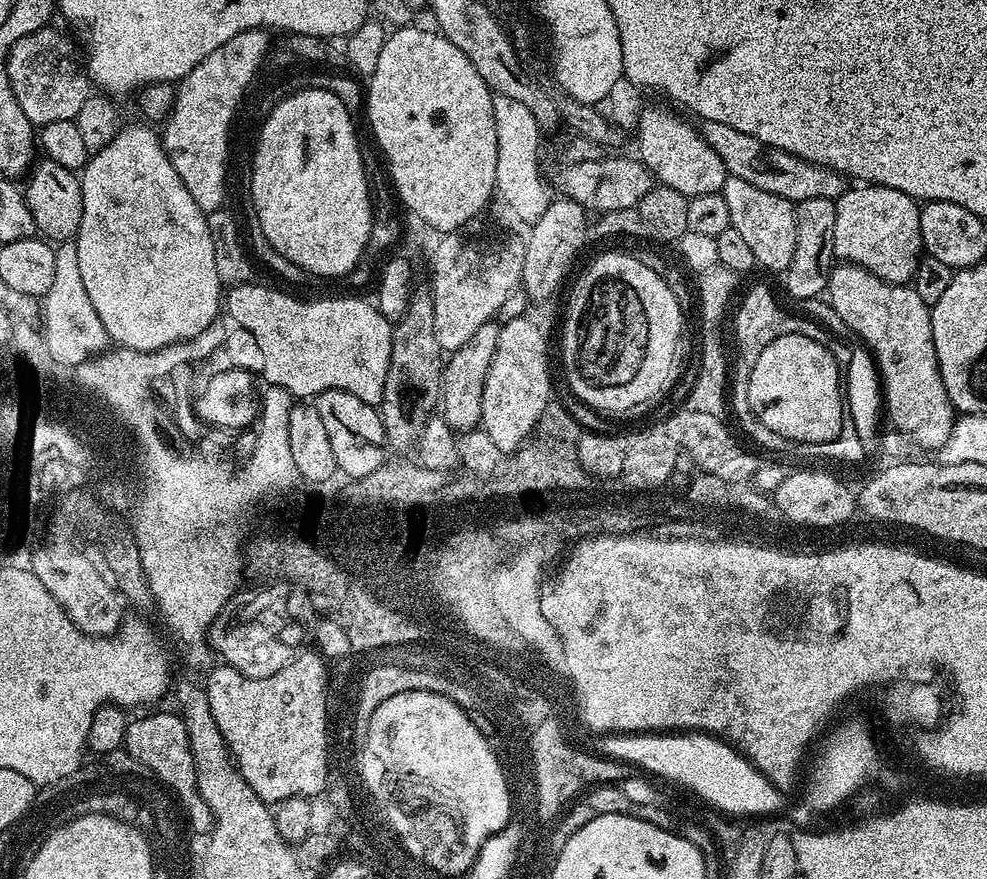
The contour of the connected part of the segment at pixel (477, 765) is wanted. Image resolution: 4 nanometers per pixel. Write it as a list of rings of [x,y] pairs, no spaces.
[[[414,690],[406,694],[394,694],[394,698],[382,702],[382,706],[378,706],[374,714],[370,714],[368,722],[367,745],[376,756],[389,763],[394,770],[408,776],[425,777],[431,783],[437,783],[443,792],[448,792],[464,808],[468,832],[473,838],[482,838],[485,841],[504,828],[511,818],[511,794],[505,787],[504,772],[488,747],[487,738],[480,735],[478,726],[459,704],[433,692]]]

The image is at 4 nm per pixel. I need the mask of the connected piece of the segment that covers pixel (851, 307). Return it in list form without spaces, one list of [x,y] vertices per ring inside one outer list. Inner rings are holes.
[[[837,263],[828,274],[826,297],[832,312],[857,336],[859,343],[868,349],[875,360],[883,389],[883,407],[892,419],[895,431],[901,437],[909,436],[920,448],[938,450],[950,436],[954,423],[954,409],[946,394],[938,358],[934,350],[932,309],[908,284],[891,284],[856,264]]]

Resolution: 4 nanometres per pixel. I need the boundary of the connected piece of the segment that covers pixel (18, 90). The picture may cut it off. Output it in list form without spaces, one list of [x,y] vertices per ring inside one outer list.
[[[45,26],[38,29],[34,34],[29,36],[23,36],[18,38],[18,42],[14,42],[14,46],[8,53],[8,77],[12,83],[12,89],[14,90],[14,98],[18,98],[18,106],[22,106],[22,114],[26,114],[26,118],[30,118],[30,122],[34,126],[41,124],[49,124],[50,122],[66,122],[67,120],[75,120],[78,110],[82,110],[82,102],[86,102],[86,98],[90,95],[90,77],[80,64],[76,61],[76,52],[72,49],[72,44],[63,36],[60,32],[55,32],[55,27]]]

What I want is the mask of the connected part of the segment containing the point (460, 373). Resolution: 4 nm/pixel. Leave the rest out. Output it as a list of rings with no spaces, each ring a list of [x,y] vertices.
[[[493,322],[484,324],[471,337],[466,346],[451,353],[444,361],[444,373],[440,376],[439,407],[442,409],[444,421],[456,434],[473,431],[480,424],[482,414],[482,390],[486,386],[486,370],[490,370],[490,362],[494,358],[494,350],[498,346],[500,324]]]

